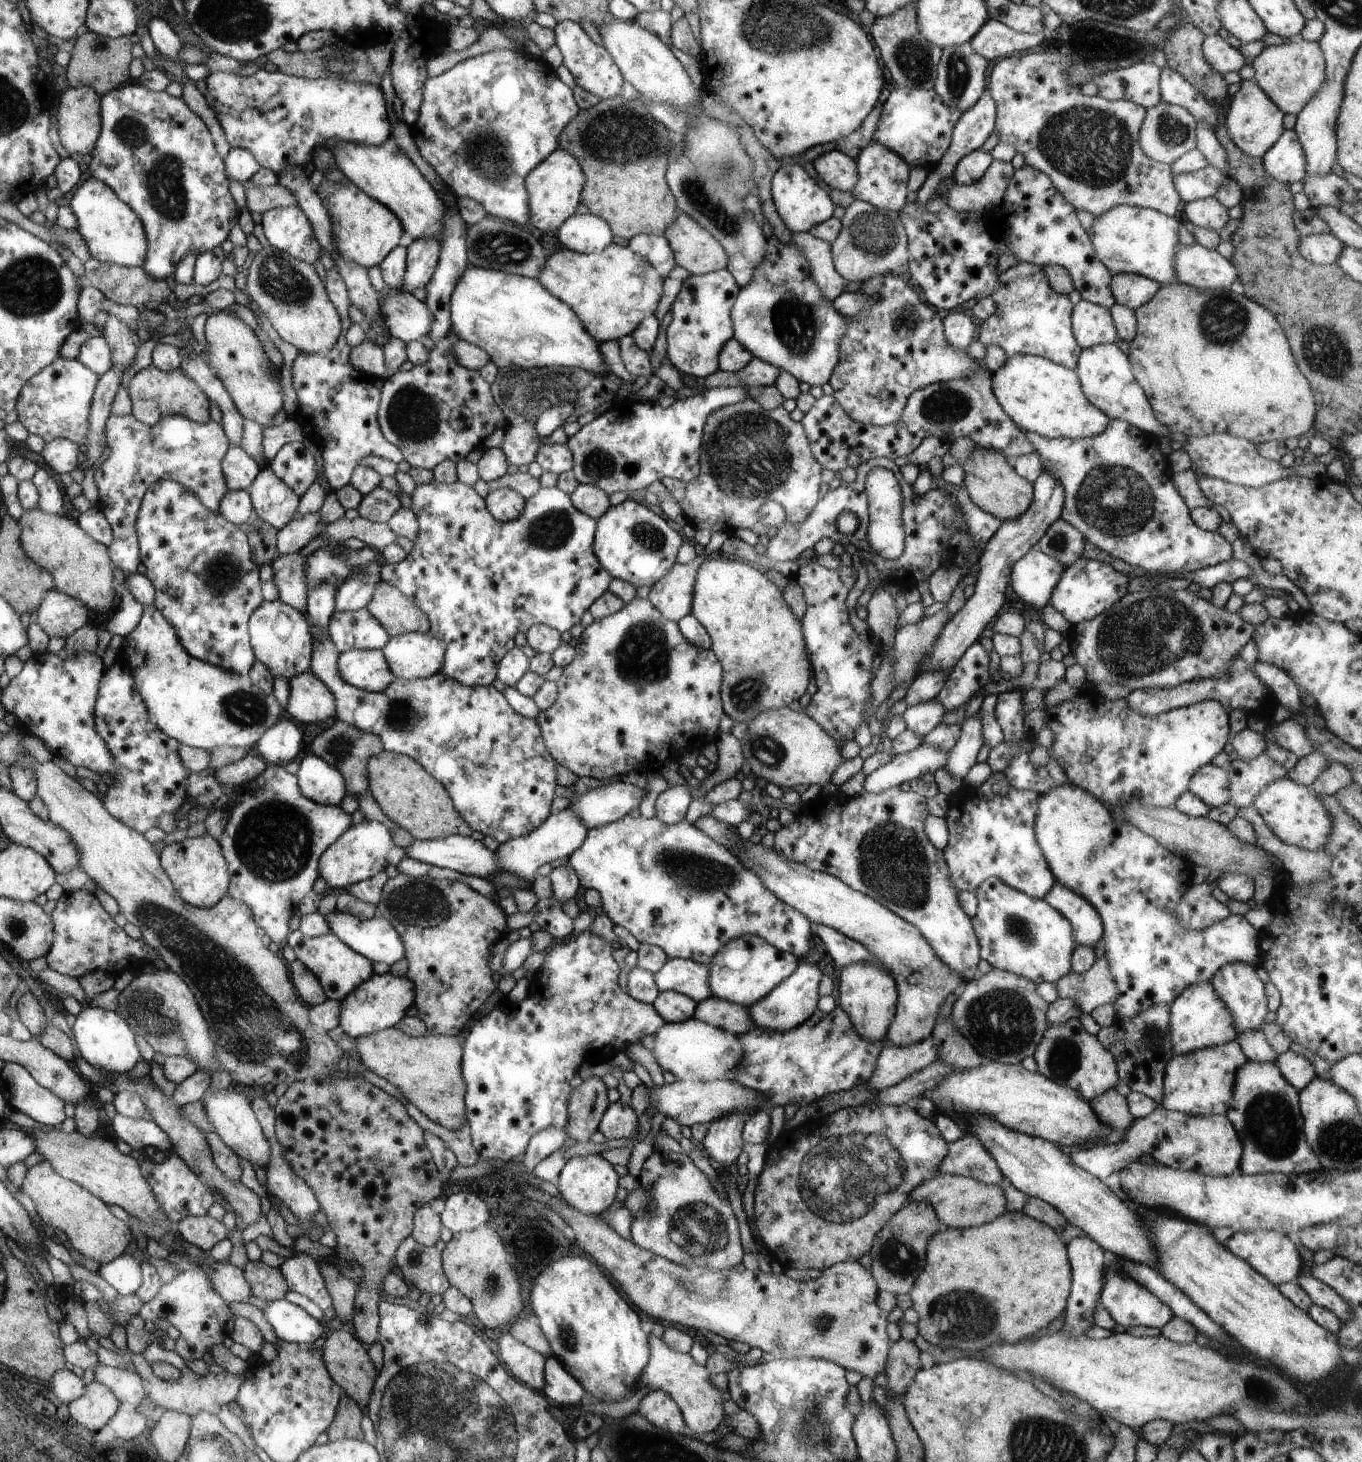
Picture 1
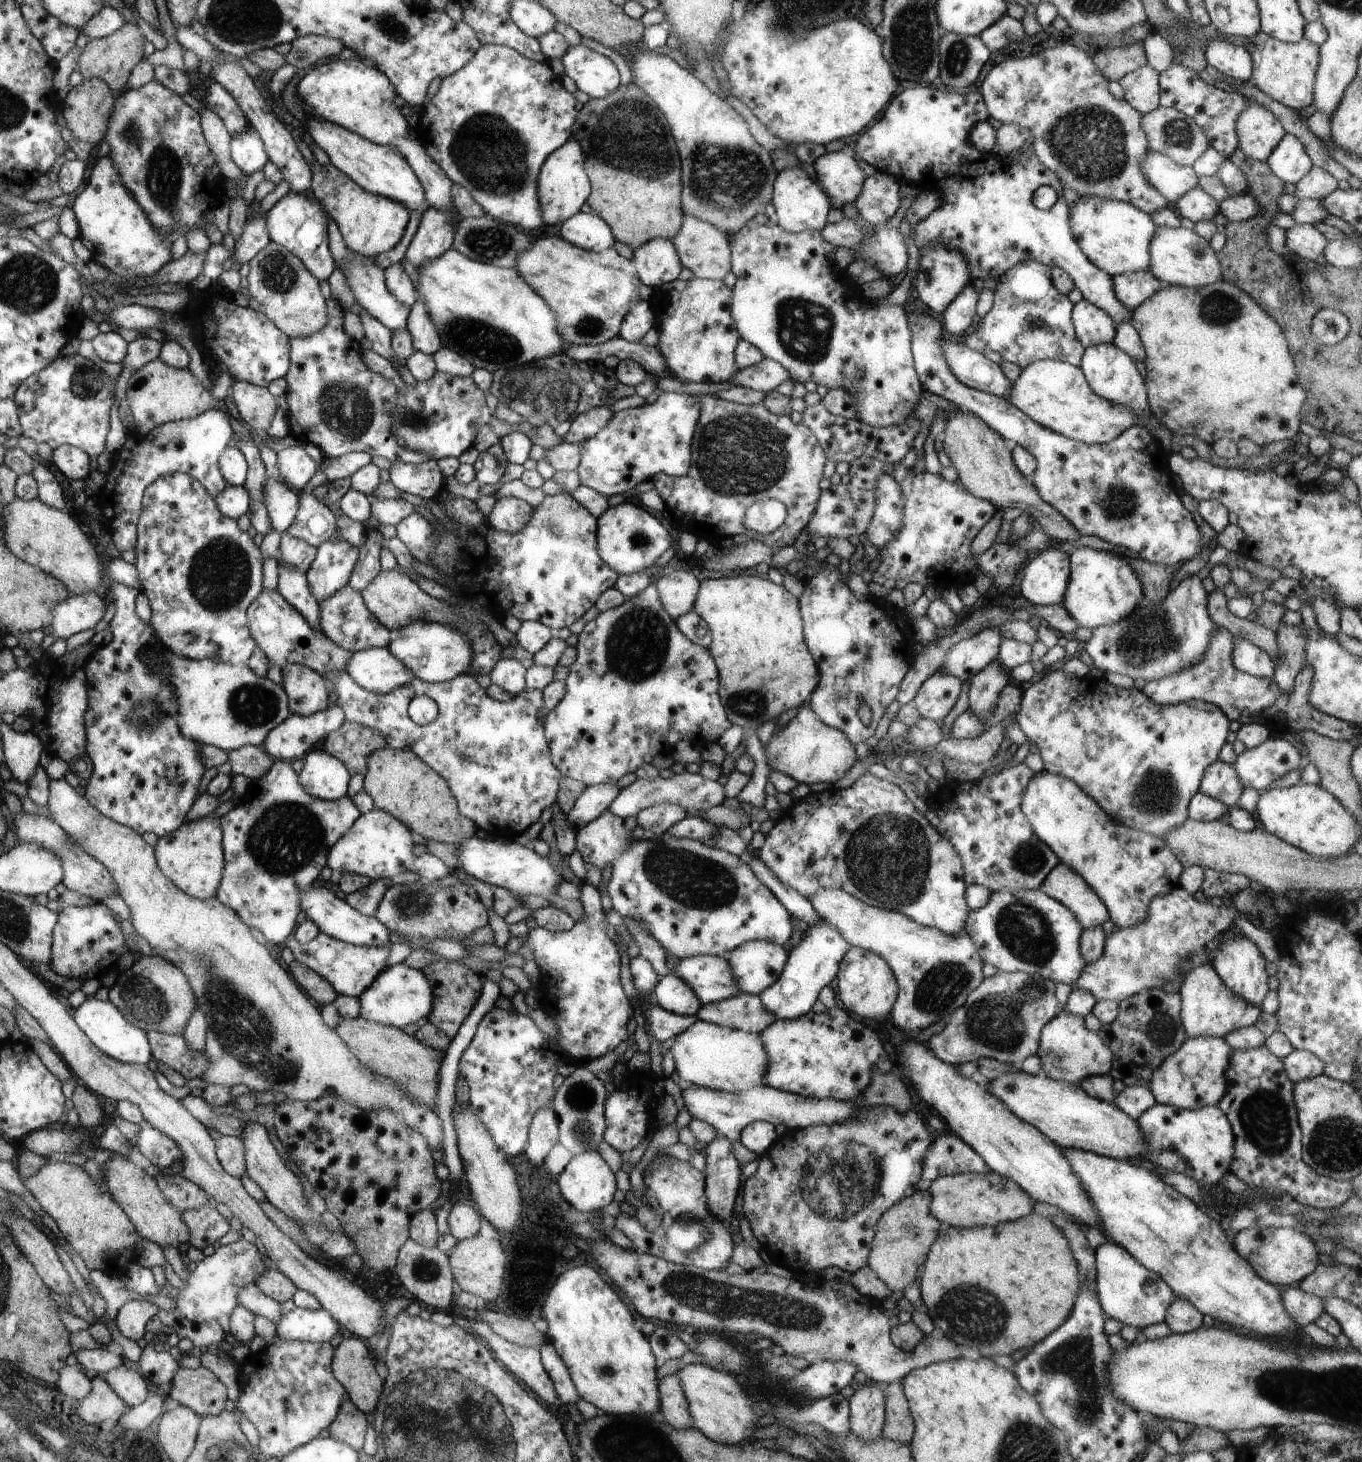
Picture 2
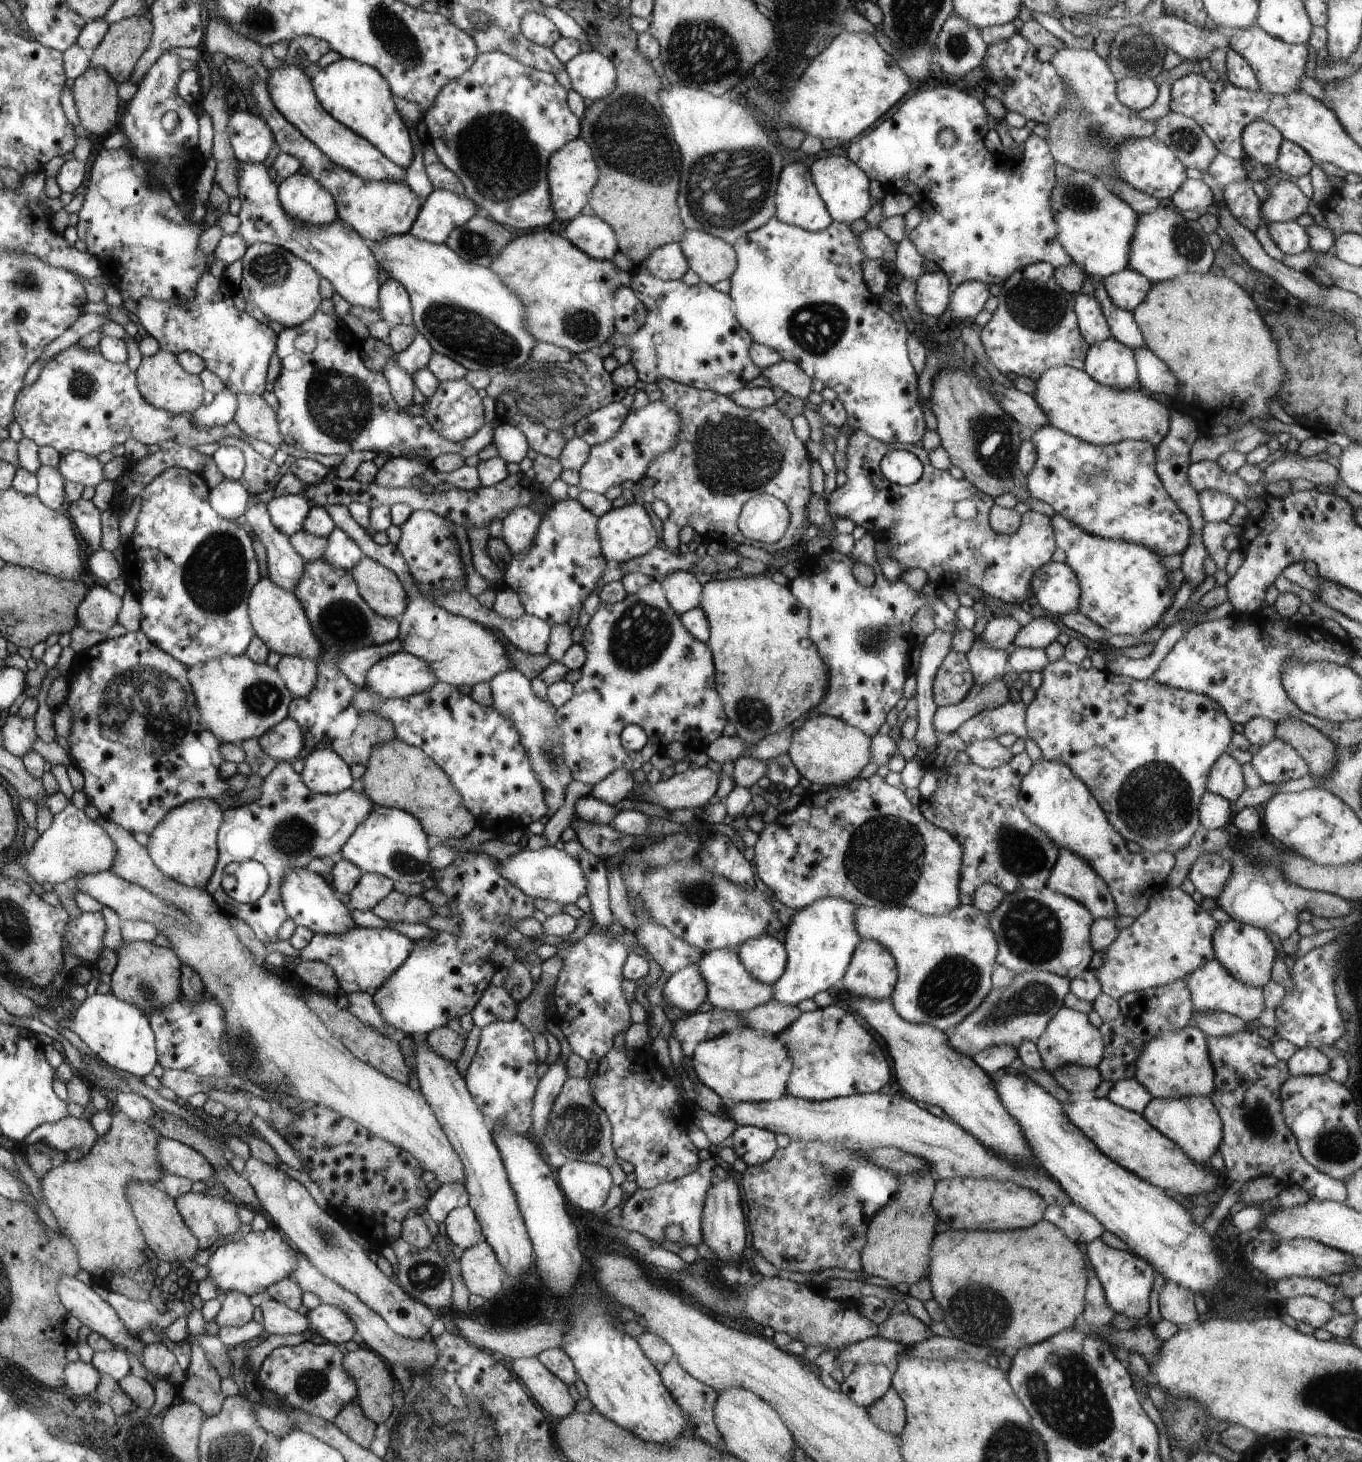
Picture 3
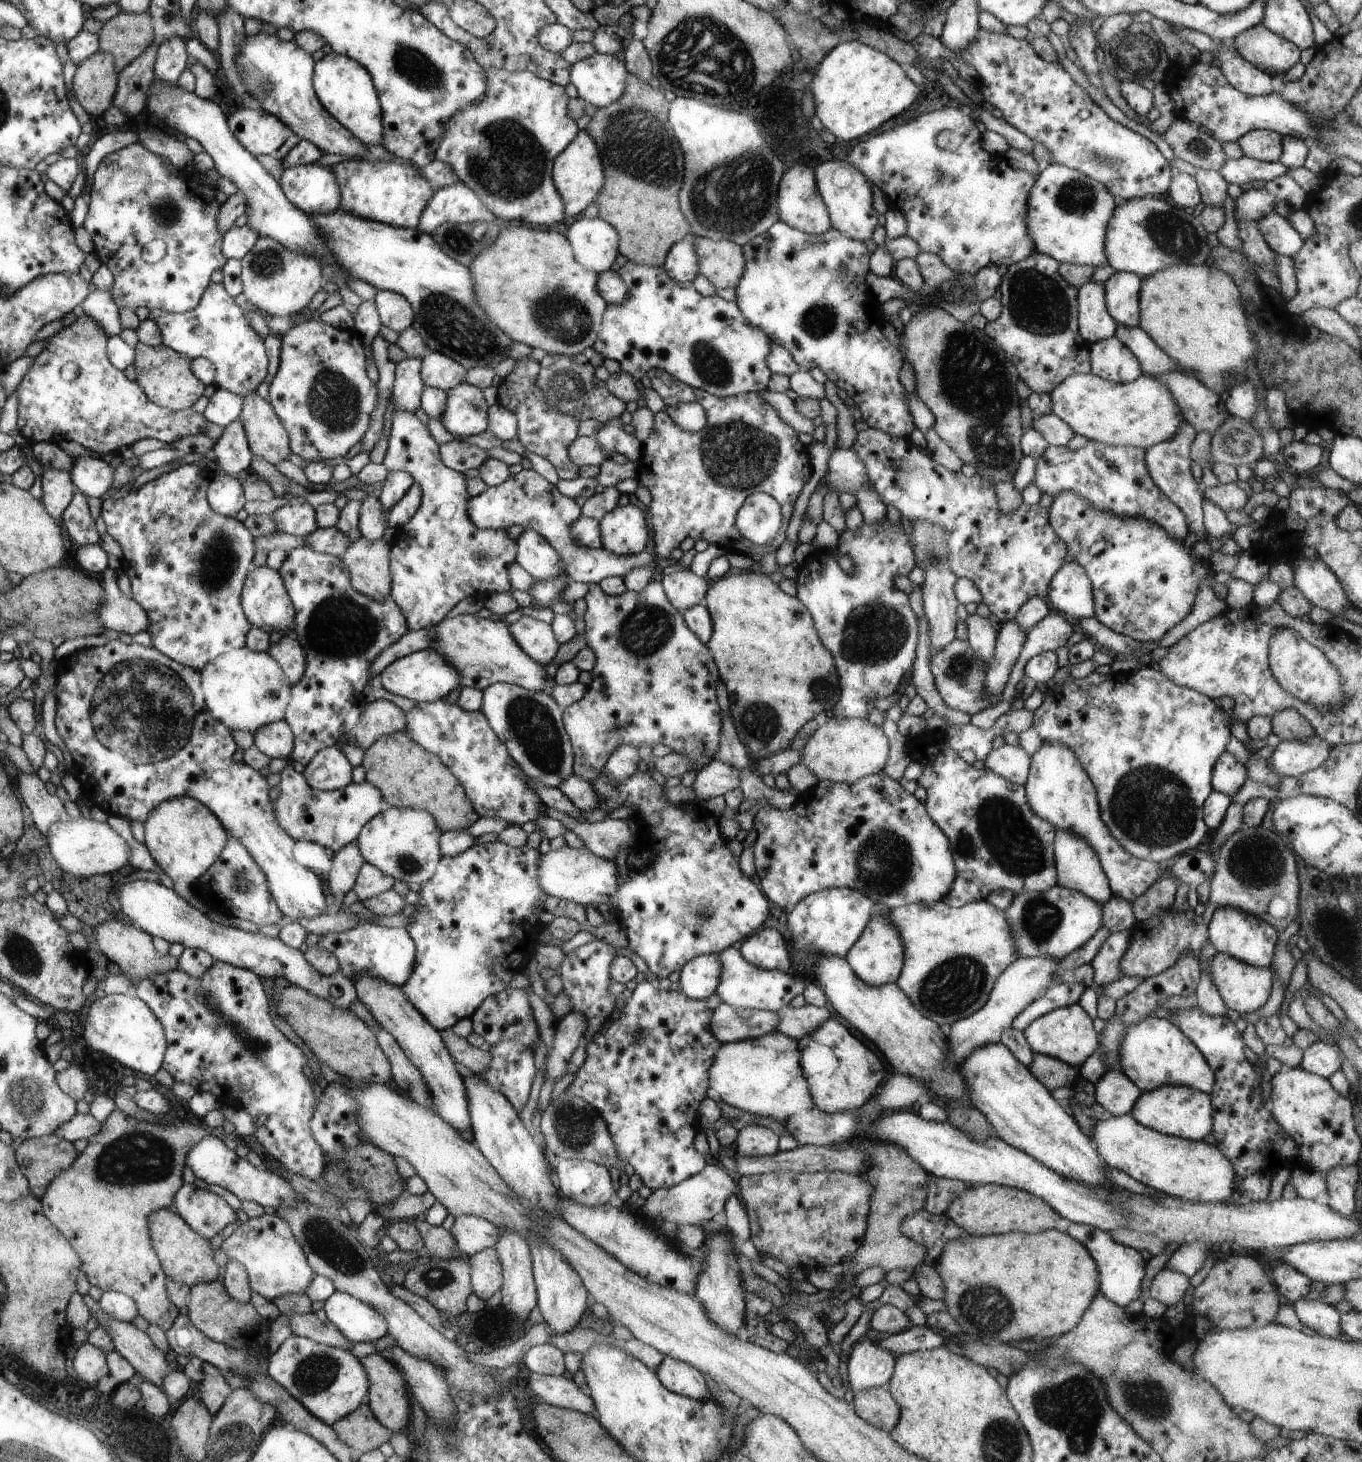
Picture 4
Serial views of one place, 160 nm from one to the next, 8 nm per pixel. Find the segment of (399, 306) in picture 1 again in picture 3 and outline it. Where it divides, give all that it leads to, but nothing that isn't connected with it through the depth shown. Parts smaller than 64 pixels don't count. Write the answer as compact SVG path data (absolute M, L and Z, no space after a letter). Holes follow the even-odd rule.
M238 161L238 194L241 202L239 211L240 228L237 233L246 241L249 247L254 243L270 243L282 247L298 256L298 258L311 264L321 278L326 277L333 286L335 292L345 298L351 306L360 305L369 309L381 307L380 286L377 284L377 274L380 272L380 262L374 258L373 252L364 242L364 239L353 229L350 228L340 218L336 222L329 224L328 227L314 227L306 223L299 223L293 219L280 201L280 186L277 185L276 176L272 170L264 163L249 163Z

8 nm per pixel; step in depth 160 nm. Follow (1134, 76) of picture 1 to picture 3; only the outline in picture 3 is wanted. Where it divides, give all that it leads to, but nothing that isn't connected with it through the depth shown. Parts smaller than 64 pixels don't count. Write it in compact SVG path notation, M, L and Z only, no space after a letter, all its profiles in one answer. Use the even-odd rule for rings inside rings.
M1126 77L1117 81L1117 97L1129 109L1144 110L1158 98L1158 87L1153 79Z

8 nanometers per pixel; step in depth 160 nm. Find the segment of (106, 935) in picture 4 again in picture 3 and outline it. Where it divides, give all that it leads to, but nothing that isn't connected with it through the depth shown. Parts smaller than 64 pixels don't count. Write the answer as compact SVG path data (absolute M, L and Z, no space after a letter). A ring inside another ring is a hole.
M124 941L115 950L117 964L110 978L110 993L120 1000L137 1005L146 1015L182 999L181 957L173 950L148 941Z

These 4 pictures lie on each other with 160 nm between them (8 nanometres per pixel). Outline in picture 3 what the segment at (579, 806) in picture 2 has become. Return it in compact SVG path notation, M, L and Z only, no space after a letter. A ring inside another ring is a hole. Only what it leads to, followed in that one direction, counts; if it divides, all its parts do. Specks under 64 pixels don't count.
M617 768L612 774L595 784L590 796L609 805L615 805L622 799L626 799L633 787L636 786L632 773L625 768Z

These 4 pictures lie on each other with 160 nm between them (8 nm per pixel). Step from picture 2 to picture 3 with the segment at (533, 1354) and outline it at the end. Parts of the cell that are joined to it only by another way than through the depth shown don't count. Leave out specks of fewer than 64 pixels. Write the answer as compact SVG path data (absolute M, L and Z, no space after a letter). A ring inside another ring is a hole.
M538 1357L514 1359L512 1368L529 1388L530 1396L552 1418L561 1419L574 1411L576 1401L568 1391L569 1385L550 1372Z

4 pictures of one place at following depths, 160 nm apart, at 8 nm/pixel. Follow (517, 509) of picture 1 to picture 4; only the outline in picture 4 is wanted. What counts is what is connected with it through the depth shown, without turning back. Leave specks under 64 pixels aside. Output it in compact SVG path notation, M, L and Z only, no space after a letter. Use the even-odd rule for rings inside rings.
M524 529L517 543L518 564L534 579L549 579L563 568L557 549L535 530Z

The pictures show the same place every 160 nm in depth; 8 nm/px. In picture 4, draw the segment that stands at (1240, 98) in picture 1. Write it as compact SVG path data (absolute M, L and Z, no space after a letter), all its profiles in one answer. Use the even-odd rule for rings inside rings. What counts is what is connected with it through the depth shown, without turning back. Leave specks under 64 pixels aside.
M1254 129L1238 140L1242 152L1259 161L1278 161L1283 153L1282 137L1268 129Z

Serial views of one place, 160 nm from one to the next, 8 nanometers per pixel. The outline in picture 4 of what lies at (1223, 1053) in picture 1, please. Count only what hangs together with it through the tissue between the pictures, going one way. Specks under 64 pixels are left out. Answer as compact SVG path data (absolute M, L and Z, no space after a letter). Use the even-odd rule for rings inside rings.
M1148 1016L1130 1025L1118 1050L1119 1068L1142 1092L1164 1085L1178 1085L1195 1088L1210 1095L1215 1085L1215 1074L1203 1054L1168 1019Z

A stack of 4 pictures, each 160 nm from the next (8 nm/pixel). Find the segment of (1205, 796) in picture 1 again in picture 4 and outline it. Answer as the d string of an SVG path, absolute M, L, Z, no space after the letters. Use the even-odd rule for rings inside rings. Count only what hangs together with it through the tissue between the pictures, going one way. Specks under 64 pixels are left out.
M1224 751L1213 766L1211 785L1214 791L1227 794L1230 798L1246 782L1247 770L1232 753Z

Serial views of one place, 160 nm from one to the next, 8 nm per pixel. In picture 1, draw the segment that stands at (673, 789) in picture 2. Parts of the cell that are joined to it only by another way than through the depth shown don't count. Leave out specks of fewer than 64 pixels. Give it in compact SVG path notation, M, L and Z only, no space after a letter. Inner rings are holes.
M621 780L590 790L568 806L584 822L585 827L602 827L608 823L619 821L630 810L637 810L647 795L647 790Z

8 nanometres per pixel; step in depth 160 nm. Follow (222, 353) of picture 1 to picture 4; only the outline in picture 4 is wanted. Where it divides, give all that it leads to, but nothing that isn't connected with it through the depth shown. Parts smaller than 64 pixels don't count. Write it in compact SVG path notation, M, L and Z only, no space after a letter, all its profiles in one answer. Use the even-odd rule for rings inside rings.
M252 391L244 395L244 408L240 420L245 424L249 447L254 456L260 456L275 467L283 460L289 460L292 446L289 444L289 433L281 423L273 405L266 398Z

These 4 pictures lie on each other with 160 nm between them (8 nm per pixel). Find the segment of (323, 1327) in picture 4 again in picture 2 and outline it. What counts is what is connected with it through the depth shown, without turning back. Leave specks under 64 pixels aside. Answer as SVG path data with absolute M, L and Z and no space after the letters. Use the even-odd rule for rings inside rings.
M248 1283L238 1291L237 1299L240 1304L253 1312L256 1316L262 1315L266 1317L271 1323L277 1325L283 1317L284 1310L279 1302L273 1298L266 1296L258 1285Z

